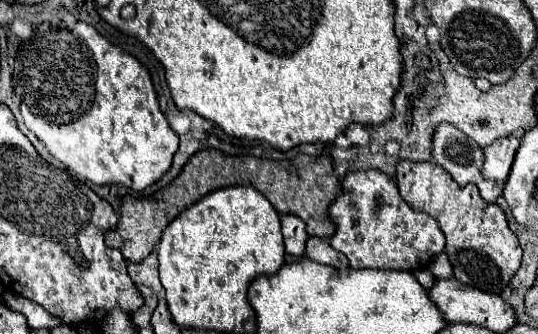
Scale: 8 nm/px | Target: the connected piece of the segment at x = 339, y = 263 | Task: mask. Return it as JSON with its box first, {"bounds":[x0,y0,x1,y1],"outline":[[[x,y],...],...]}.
{"bounds":[305,237,349,269],"outline":[[[309,237],[307,239],[307,247],[305,247],[305,255],[311,259],[311,261],[317,261],[317,263],[323,263],[323,265],[331,265],[335,269],[345,269],[349,267],[347,263],[347,257],[339,251],[335,251],[327,239],[321,239],[321,237]]]}

